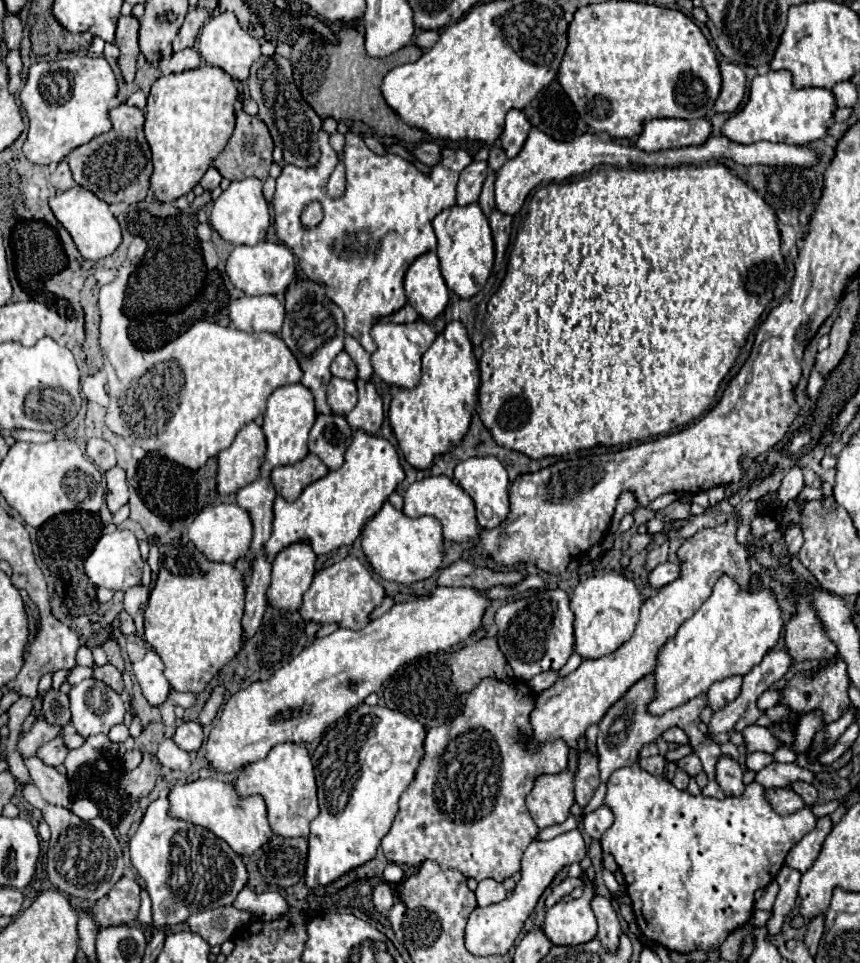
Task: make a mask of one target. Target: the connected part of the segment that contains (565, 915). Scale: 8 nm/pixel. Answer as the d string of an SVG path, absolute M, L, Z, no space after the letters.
M584 875L586 883L583 896L569 902L559 902L547 910L543 932L551 940L553 946L577 946L595 938L597 922L591 910L591 898L594 896L589 879Z

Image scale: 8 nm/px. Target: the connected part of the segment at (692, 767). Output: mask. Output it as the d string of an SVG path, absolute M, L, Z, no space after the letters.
M689 754L689 756L685 756L685 758L681 758L679 762L677 762L677 766L679 768L683 768L691 778L693 776L697 776L703 768L701 768L701 760L695 756L695 754Z

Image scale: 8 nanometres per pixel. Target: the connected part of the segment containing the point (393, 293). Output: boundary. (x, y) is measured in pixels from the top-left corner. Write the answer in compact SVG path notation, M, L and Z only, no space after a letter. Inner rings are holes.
M319 132L319 144L321 144L321 160L317 168L303 170L295 166L283 166L281 176L277 178L277 190L273 196L273 210L275 210L275 234L277 238L293 250L293 254L299 258L299 266L305 272L305 276L313 278L315 282L321 282L325 286L325 296L335 302L343 314L345 314L345 332L359 340L359 344L373 354L377 350L377 344L371 338L371 328L379 322L379 318L391 316L399 312L405 304L405 290L403 290L403 276L409 268L409 264L425 254L437 248L437 238L433 232L433 218L451 206L455 206L455 188L457 178L463 168L469 166L471 156L465 150L451 150L443 148L443 160L431 168L431 174L425 176L421 170L403 160L397 154L385 154L377 156L373 154L365 142L357 134L345 134L345 172L347 172L347 186L345 194L339 198L327 196L327 180L331 172L337 166L337 154L329 144L329 134ZM319 200L323 204L323 220L315 230L303 230L299 216L303 208Z

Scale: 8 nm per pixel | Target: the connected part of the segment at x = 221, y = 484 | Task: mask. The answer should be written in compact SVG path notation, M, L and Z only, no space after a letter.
M251 422L233 440L229 448L219 452L217 456L217 492L219 494L235 494L243 486L251 484L265 456L265 436L263 430Z

